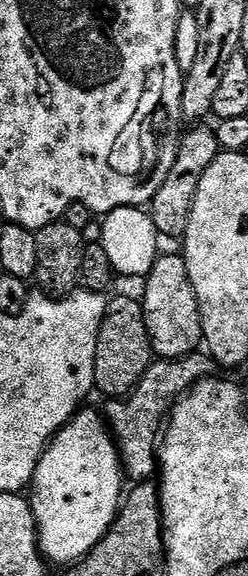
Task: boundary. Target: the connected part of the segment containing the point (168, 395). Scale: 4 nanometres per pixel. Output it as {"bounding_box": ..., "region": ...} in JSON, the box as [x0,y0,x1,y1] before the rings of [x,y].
{"bounding_box":[101,352,216,483],"region":[[[196,352],[174,360],[155,360],[143,373],[134,390],[125,398],[112,398],[101,413],[119,448],[123,473],[132,483],[146,482],[157,474],[161,435],[176,402],[202,378],[216,373],[216,363],[206,353]]]}

